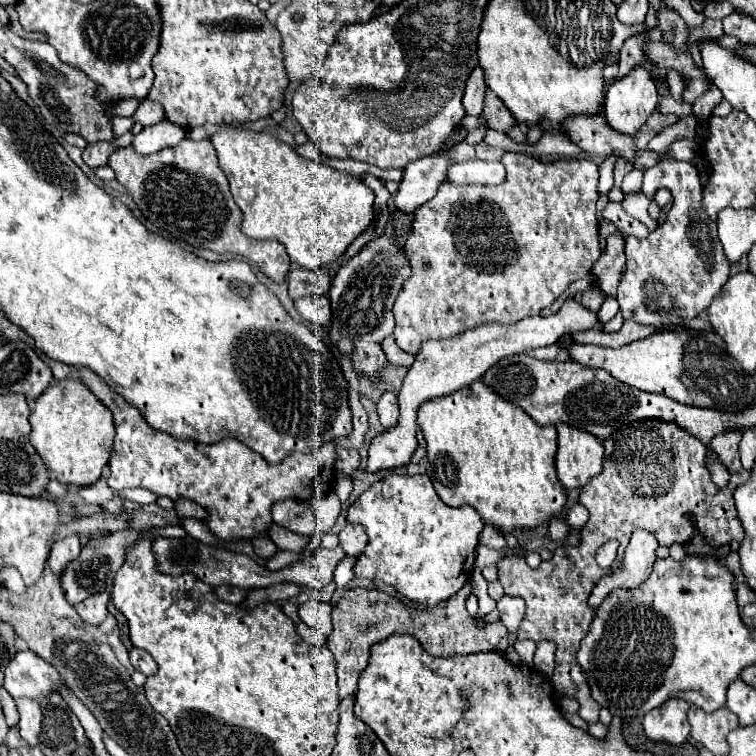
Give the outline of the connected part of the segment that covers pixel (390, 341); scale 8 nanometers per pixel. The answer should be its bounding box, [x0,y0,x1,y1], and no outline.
[383,335,415,367]

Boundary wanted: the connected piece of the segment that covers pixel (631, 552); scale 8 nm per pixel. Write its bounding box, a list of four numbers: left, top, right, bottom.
[589,529,659,611]

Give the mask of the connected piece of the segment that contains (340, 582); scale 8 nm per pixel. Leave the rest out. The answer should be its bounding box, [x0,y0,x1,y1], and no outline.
[335,557,355,587]

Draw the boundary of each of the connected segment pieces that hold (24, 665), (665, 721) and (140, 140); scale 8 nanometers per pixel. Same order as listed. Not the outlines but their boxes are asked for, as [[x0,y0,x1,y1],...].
[[3,649,63,699],[643,699,689,745],[133,121,185,155]]

